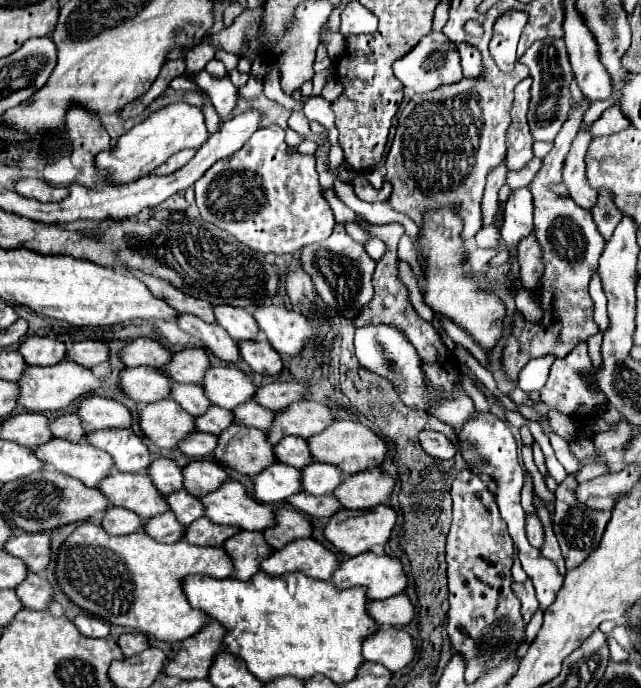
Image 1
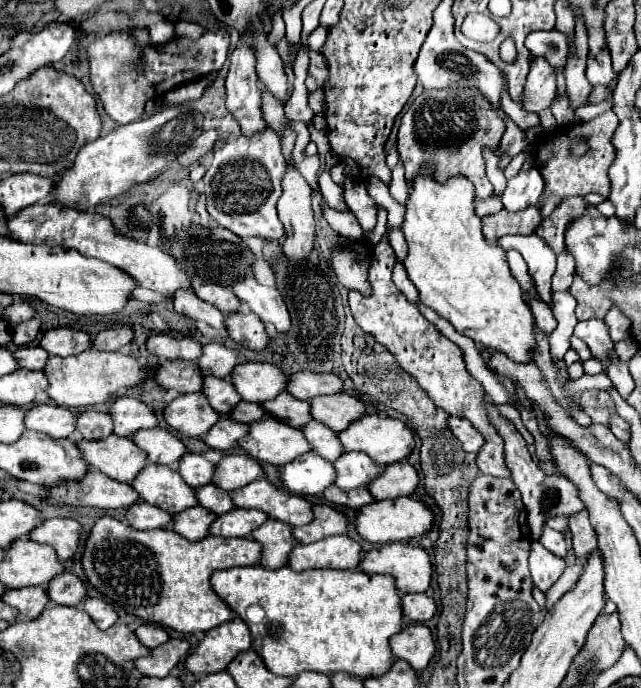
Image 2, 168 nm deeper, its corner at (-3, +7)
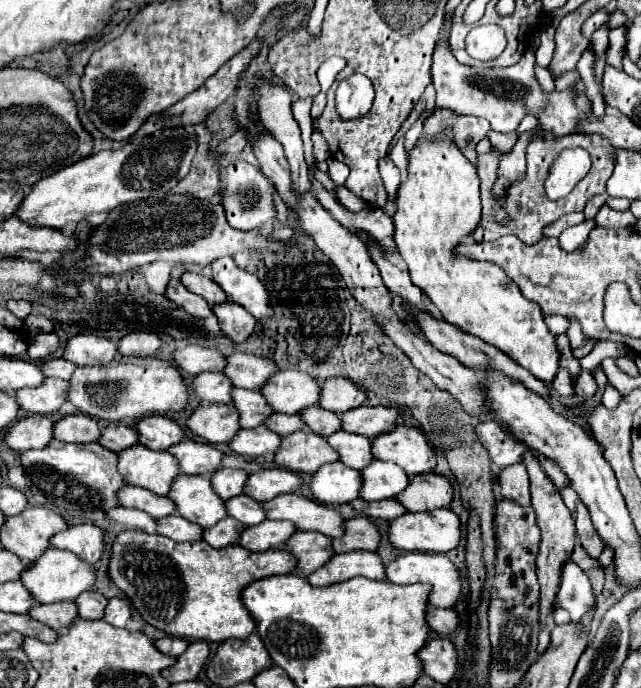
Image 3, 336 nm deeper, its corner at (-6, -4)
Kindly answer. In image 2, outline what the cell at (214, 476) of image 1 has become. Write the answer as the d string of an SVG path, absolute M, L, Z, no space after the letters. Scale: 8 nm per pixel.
M234 454L234 456L222 456L222 460L216 464L212 484L230 492L230 490L242 488L244 484L250 484L258 478L264 478L260 464L250 456Z

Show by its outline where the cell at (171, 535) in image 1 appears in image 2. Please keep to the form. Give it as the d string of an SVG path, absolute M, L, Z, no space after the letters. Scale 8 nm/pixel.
M188 508L186 512L174 516L172 530L188 540L202 540L204 536L208 536L208 526L214 522L214 518L216 516L206 508Z

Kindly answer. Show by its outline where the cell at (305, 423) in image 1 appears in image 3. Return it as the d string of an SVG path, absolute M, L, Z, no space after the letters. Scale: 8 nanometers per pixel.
M361 405L357 409L351 409L341 415L343 429L353 431L365 437L375 439L377 435L383 435L387 429L393 429L401 411L395 407L383 407L383 405Z

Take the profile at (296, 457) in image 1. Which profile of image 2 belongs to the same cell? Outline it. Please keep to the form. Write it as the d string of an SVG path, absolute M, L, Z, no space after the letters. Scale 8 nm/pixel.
M310 420L302 428L302 434L306 436L306 440L310 440L312 452L318 452L318 456L322 456L324 460L336 460L340 454L344 454L338 434L332 432L328 426L318 424L316 420Z

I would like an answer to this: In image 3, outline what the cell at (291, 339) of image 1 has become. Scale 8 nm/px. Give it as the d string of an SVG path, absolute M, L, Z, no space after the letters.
M221 257L211 263L213 281L239 305L243 305L255 319L271 317L269 293L263 281L259 281L249 271L237 267L231 257Z

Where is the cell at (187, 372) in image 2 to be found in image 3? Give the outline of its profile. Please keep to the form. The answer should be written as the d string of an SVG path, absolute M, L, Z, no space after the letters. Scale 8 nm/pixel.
M201 373L195 377L193 387L203 403L233 403L233 383L223 373Z

